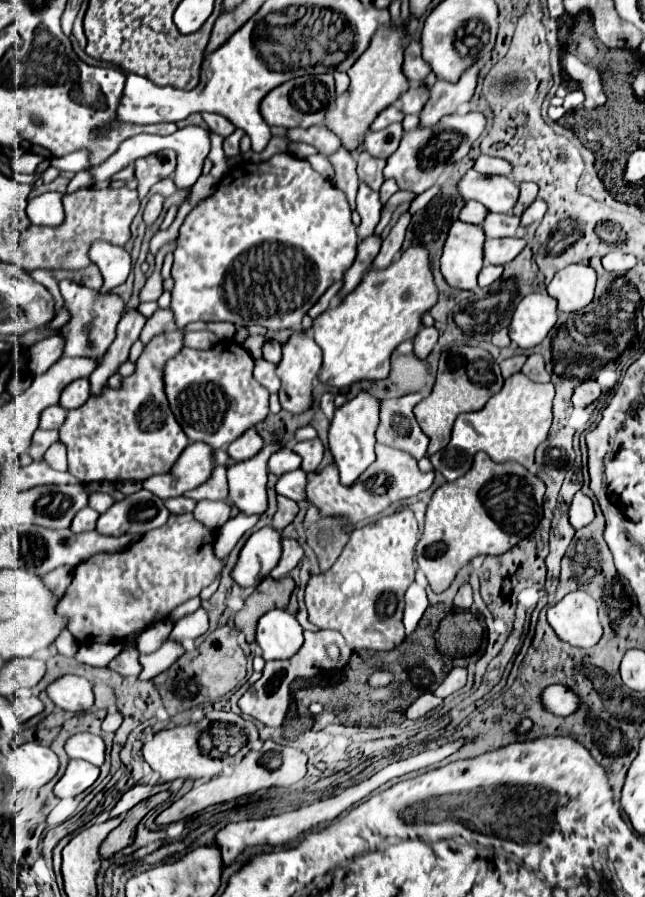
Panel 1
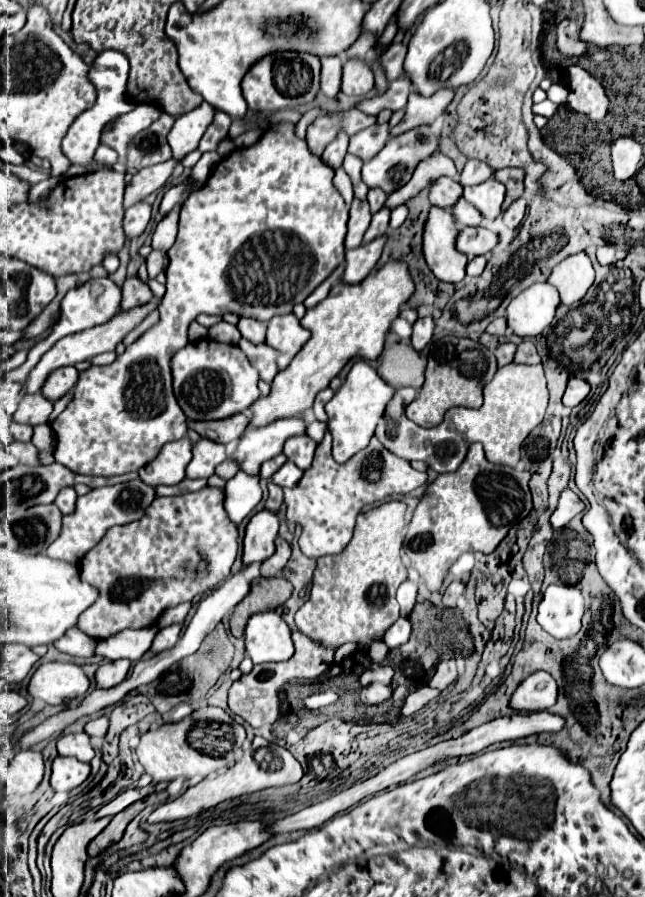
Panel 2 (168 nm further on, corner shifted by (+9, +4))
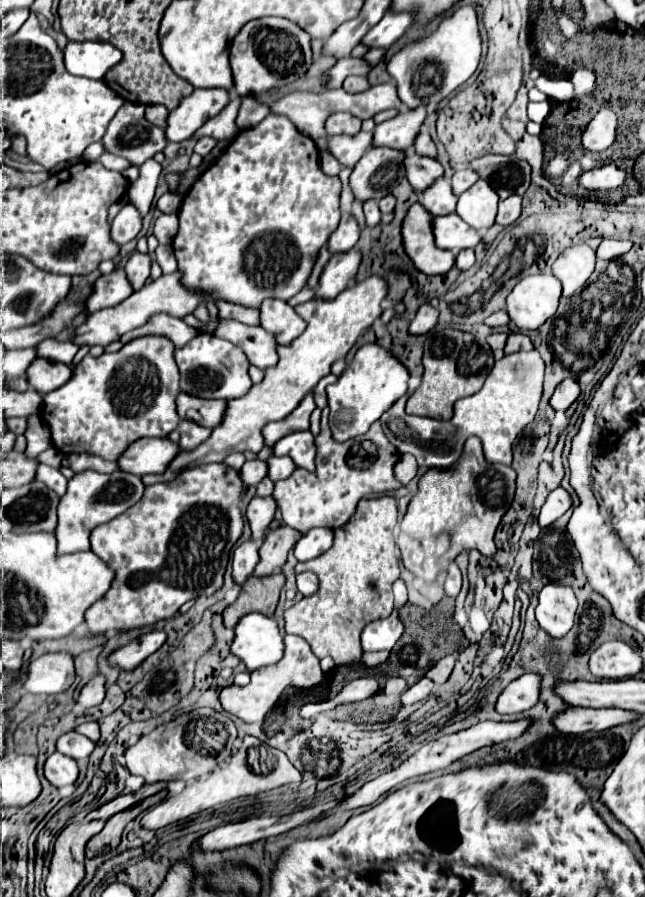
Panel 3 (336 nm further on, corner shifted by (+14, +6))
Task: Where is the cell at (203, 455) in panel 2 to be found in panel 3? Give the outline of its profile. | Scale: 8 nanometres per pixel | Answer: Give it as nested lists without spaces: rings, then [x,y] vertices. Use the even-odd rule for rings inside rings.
[[[182,419],[180,425],[178,425],[178,431],[180,431],[180,447],[182,449],[194,449],[198,447],[202,441],[208,439],[210,435],[210,429],[208,427],[202,427],[190,419]]]

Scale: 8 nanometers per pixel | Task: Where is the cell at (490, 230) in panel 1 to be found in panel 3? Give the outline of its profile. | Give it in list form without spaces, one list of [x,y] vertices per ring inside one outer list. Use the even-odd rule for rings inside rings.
[[[440,177],[430,187],[426,187],[426,191],[418,193],[418,201],[432,215],[448,215],[456,211],[458,197],[452,193],[450,181],[446,177]]]

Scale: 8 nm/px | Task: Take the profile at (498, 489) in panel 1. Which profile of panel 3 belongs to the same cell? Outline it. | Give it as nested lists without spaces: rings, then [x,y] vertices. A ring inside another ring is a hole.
[[[470,437],[462,457],[452,467],[428,469],[420,477],[418,493],[408,503],[396,539],[404,567],[424,581],[434,581],[462,551],[478,549],[482,555],[494,555],[494,533],[514,499],[514,489],[516,471],[508,465],[488,463],[482,455],[480,439]]]

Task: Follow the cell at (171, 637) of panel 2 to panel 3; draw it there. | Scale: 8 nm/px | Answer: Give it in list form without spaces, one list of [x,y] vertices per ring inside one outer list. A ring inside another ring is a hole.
[[[162,629],[144,631],[136,639],[132,639],[130,643],[114,649],[108,655],[108,663],[110,663],[110,667],[116,667],[126,673],[134,671],[148,655],[158,651],[164,645],[164,641],[166,641],[166,633]]]

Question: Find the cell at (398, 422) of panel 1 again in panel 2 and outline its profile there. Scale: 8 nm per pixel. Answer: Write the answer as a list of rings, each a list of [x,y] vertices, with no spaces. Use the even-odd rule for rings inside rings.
[[[509,363],[505,367],[499,367],[491,383],[485,385],[483,389],[485,401],[479,409],[453,407],[447,411],[443,425],[433,429],[423,429],[405,417],[405,407],[409,405],[411,391],[415,389],[405,387],[395,391],[395,397],[387,403],[387,409],[375,429],[375,437],[391,453],[407,461],[415,461],[415,459],[425,461],[437,473],[455,471],[463,463],[469,445],[477,441],[483,445],[485,455],[491,463],[517,467],[521,443],[527,439],[529,431],[533,431],[543,421],[547,411],[547,397],[549,397],[545,387],[543,365],[531,367],[531,365]]]

